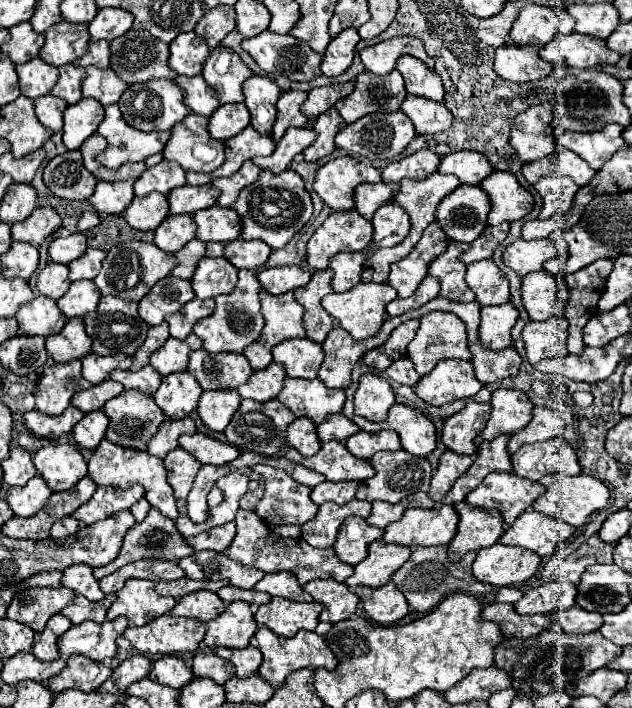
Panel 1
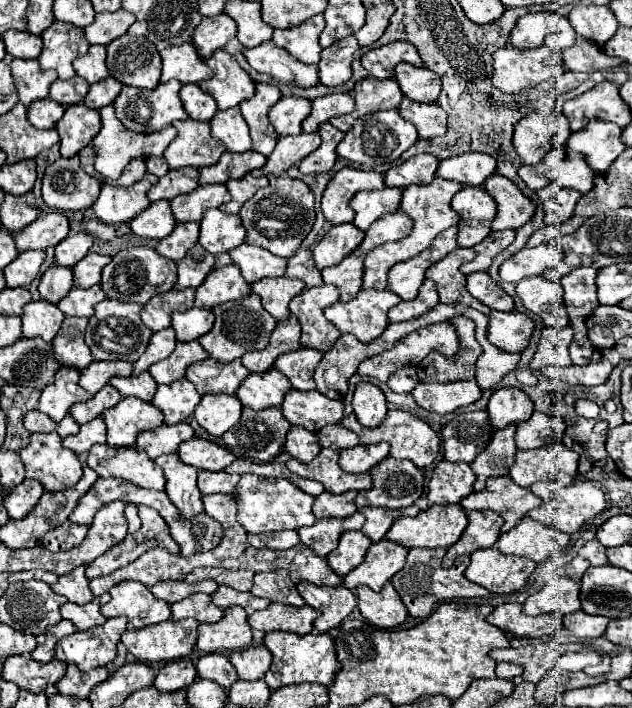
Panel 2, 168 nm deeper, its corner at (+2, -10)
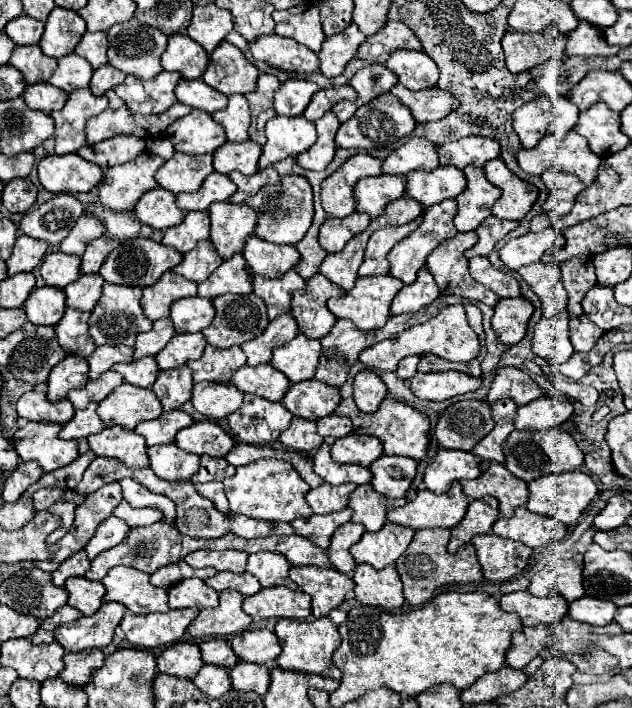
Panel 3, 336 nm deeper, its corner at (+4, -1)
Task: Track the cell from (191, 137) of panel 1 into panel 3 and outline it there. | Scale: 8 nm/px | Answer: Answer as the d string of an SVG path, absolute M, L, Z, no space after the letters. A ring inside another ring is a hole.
M192 110L184 118L170 124L166 138L172 142L176 152L186 154L212 154L226 142L224 128L202 110Z

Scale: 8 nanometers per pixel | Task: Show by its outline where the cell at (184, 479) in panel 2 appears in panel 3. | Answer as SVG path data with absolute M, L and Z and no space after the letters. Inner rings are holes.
M172 444L148 448L150 468L154 474L168 482L188 482L198 472L198 456Z

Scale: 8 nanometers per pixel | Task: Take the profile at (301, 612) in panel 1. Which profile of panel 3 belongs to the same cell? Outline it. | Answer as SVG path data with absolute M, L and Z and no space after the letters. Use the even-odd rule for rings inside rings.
M274 586L262 588L258 594L244 598L242 608L252 618L306 620L310 616L310 598L300 590L292 592L284 586Z

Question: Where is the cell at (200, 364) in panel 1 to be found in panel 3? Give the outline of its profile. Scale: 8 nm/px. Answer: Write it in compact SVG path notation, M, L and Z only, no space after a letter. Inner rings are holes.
M206 346L204 354L198 360L188 360L188 368L192 370L192 378L194 382L224 382L228 384L234 370L242 368L246 364L244 352L240 350L240 346L236 348L216 348L216 346Z

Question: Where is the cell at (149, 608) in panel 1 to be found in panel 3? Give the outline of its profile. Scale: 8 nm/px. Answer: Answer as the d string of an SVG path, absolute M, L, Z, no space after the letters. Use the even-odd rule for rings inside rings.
M126 566L112 568L104 578L104 602L120 602L134 614L168 612L168 594L150 584L150 576Z

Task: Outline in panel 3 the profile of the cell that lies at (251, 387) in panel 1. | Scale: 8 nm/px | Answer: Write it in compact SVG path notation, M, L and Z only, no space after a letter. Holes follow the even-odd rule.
M272 364L242 366L232 374L232 384L236 384L242 392L274 402L280 402L290 388L290 380Z

